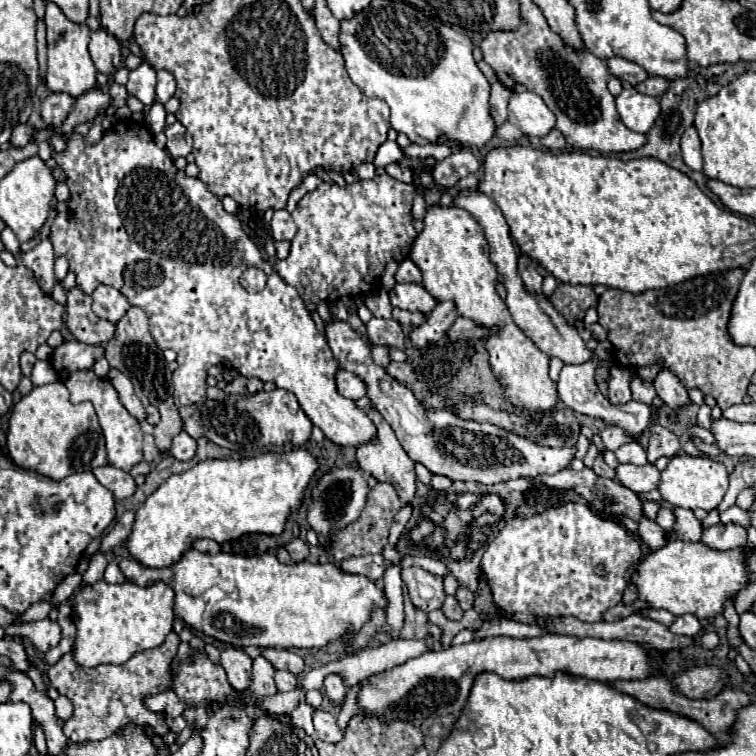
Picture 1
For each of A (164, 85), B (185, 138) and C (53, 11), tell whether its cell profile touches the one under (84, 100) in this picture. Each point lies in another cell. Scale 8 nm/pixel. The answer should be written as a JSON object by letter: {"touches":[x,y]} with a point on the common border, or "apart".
{"A":"apart","B":"apart","C":{"touches":[85,92]}}

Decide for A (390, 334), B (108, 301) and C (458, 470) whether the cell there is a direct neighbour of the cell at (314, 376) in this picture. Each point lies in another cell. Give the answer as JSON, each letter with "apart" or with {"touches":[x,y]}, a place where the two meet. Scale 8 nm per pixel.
{"A":"apart","B":{"touches":[114,288]},"C":{"touches":[331,351]}}

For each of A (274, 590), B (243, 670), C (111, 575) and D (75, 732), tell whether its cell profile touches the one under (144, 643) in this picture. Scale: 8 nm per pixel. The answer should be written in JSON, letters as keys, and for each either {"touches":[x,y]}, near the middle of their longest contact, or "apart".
{"A":{"touches":[158,582]},"B":"apart","C":{"touches":[113,584]},"D":{"touches":[122,662]}}

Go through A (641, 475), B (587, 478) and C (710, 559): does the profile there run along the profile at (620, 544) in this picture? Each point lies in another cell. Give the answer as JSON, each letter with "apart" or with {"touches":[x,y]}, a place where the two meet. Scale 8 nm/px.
{"A":"apart","B":{"touches":[600,514]},"C":{"touches":[633,564]}}

